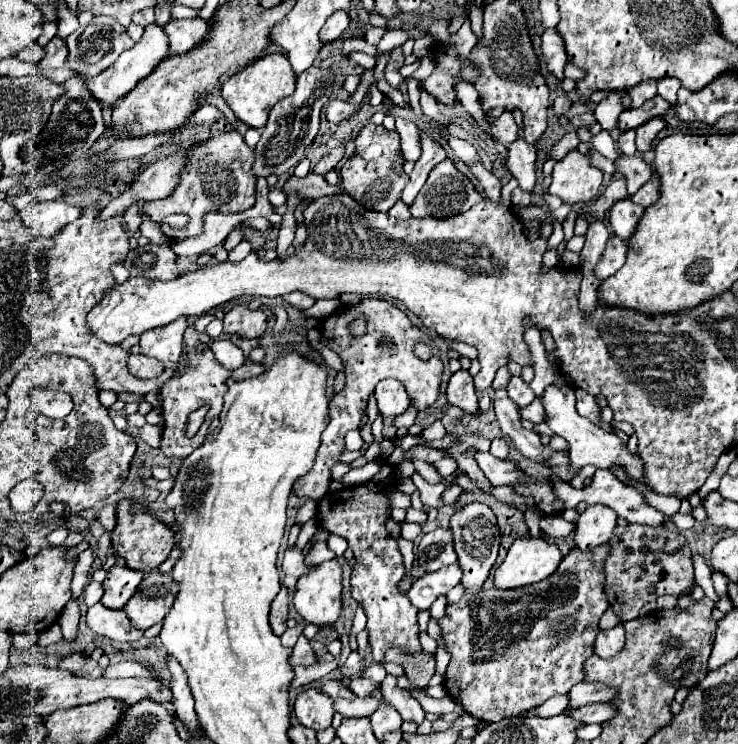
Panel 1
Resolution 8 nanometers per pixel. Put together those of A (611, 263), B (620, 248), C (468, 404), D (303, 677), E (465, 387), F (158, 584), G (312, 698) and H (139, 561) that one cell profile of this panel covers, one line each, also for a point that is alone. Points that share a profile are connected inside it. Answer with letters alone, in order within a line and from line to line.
A B
C E
D
F
G
H

